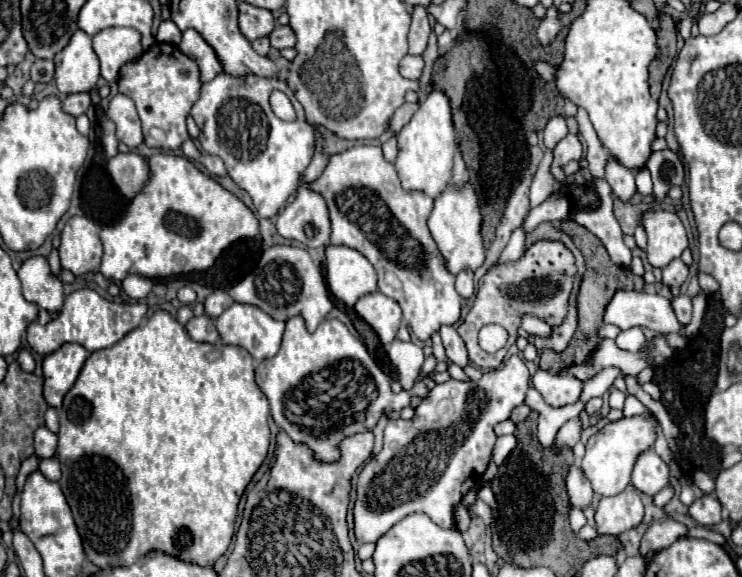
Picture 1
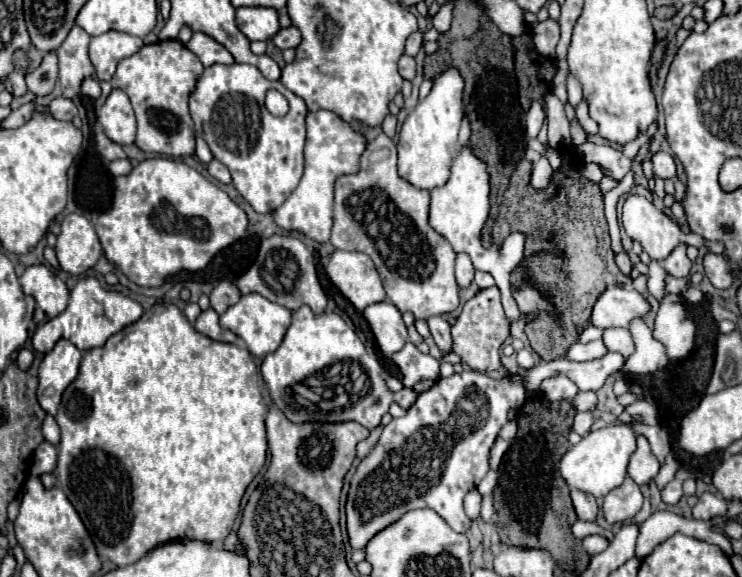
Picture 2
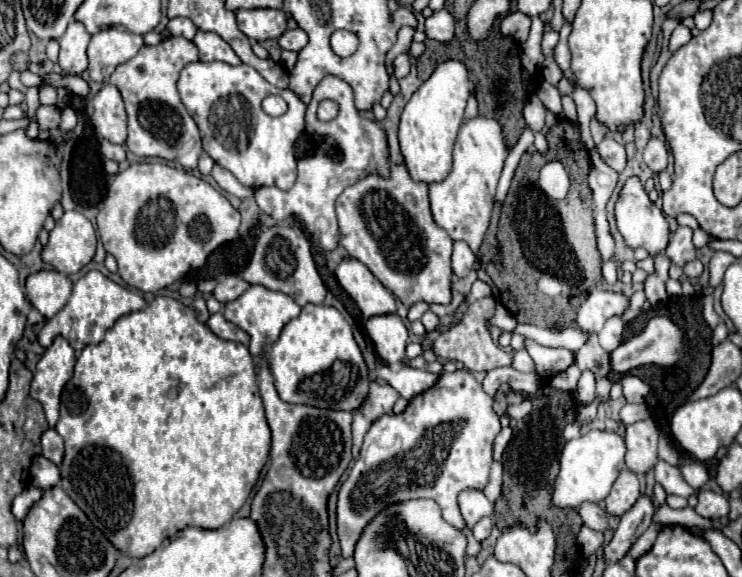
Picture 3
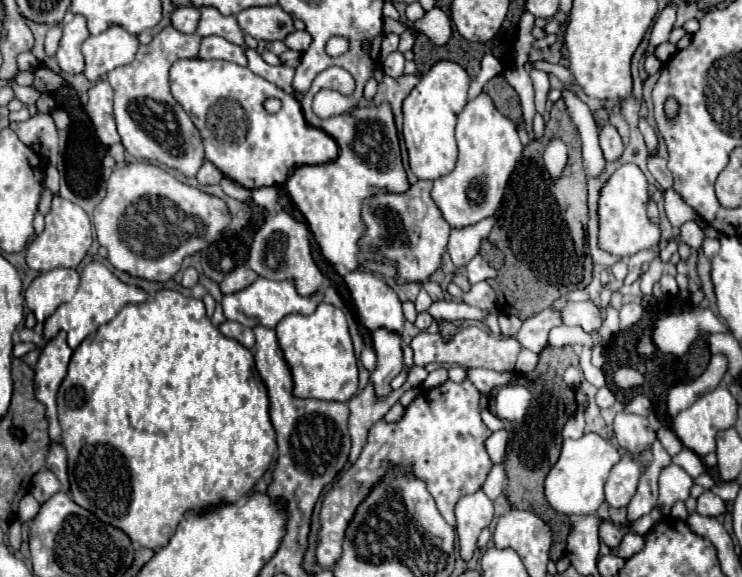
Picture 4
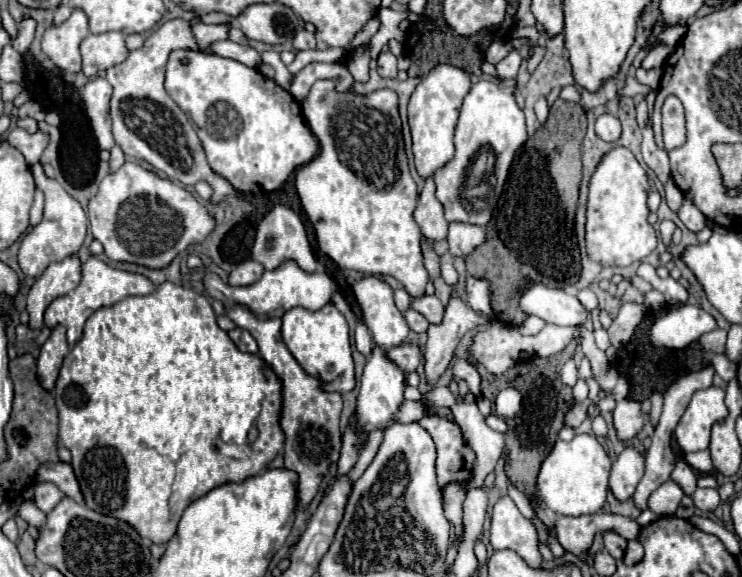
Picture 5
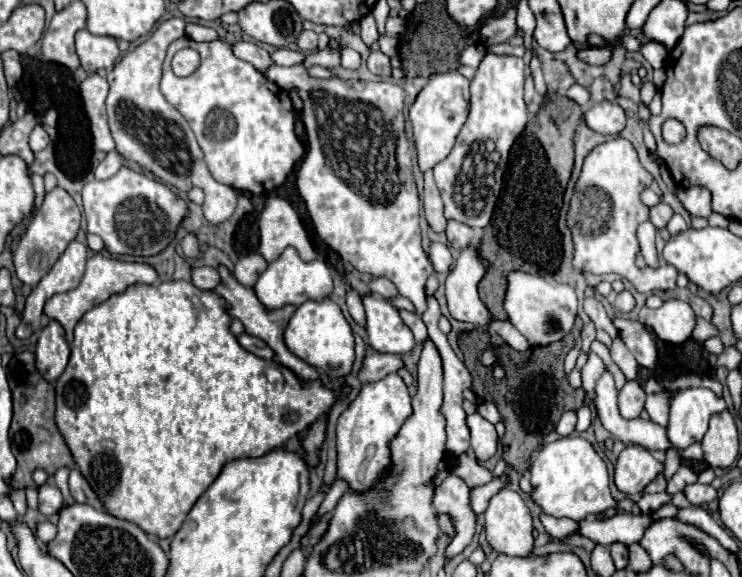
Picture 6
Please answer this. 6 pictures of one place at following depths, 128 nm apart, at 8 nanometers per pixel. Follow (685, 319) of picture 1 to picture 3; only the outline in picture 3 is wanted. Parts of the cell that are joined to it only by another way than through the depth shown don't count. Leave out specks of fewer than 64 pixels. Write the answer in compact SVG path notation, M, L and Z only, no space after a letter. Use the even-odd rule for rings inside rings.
M654 316L638 336L626 340L612 352L610 364L620 374L646 364L672 366L680 360L682 342L684 332L670 318ZM582 372L580 382L578 382L578 388L576 388L576 396L578 396L580 406L588 406L588 404L592 404L592 400L596 398L594 386L596 386L594 374L592 374L592 372Z

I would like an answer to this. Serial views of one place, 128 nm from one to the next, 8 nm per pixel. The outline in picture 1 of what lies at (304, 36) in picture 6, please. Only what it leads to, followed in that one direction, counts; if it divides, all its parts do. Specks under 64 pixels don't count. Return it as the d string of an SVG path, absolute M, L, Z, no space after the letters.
M278 24L268 38L270 38L270 44L272 44L274 48L278 48L278 50L282 50L282 48L292 48L292 46L296 44L296 34L294 34L294 30L292 30L290 26L280 26L280 24Z

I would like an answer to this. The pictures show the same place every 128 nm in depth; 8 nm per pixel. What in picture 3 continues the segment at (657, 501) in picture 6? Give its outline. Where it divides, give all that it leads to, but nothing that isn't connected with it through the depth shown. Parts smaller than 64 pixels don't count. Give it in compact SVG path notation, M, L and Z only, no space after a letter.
M658 460L656 464L656 482L666 490L666 494L676 494L676 496L692 496L694 488L682 478L682 472L678 466L672 466L664 460Z

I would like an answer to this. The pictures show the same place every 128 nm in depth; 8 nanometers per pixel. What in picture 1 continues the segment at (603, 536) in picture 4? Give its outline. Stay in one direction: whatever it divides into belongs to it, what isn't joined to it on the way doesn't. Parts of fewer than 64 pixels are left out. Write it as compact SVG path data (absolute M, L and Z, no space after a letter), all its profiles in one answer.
M572 466L570 472L568 472L568 478L566 478L566 486L568 486L568 496L570 496L570 502L572 506L584 510L586 506L592 504L592 486L588 484L586 476L580 472L578 466Z

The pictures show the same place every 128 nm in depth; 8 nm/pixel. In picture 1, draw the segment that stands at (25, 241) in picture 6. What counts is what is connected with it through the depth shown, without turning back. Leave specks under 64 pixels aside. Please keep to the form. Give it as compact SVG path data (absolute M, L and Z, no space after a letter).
M72 216L60 234L60 264L74 276L96 272L102 260L98 228L90 218Z

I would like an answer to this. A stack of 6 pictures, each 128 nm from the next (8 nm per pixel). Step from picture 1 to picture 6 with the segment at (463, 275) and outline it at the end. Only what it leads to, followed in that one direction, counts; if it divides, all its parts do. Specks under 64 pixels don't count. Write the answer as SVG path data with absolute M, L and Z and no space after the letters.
M448 220L446 236L448 236L448 242L450 242L456 250L460 250L460 248L466 248L466 246L472 242L474 230L472 230L472 228L468 228L468 226L466 226L466 224L462 224L462 222Z

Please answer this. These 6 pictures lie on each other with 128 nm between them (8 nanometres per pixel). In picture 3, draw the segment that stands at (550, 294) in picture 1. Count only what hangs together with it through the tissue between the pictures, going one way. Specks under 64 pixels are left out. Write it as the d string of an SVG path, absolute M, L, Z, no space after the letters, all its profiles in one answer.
M488 296L488 298L482 298L482 300L476 300L468 306L464 318L448 328L446 332L442 332L434 344L432 344L432 352L438 356L438 358L444 358L444 360L454 360L454 362L462 362L468 370L472 372L488 372L492 368L500 368L500 366L510 366L512 364L512 352L506 352L504 348L498 348L488 332L488 322L486 318L490 318L494 314L494 298Z

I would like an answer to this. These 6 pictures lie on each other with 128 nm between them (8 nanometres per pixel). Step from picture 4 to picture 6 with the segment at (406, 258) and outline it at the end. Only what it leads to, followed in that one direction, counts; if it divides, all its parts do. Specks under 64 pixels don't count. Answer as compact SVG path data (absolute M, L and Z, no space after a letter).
M426 170L424 172L424 210L426 210L426 220L428 224L432 226L434 232L444 232L446 228L446 218L444 218L444 208L442 208L442 198L440 198L440 192L436 188L436 182L434 182L434 176L432 176L432 170Z

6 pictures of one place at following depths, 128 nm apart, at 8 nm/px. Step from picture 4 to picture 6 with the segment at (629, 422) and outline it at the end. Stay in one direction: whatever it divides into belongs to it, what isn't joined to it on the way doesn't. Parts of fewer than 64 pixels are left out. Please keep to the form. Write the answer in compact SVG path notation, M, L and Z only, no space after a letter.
M626 380L626 384L622 386L622 390L618 394L620 414L624 418L640 416L640 412L644 408L644 398L646 398L646 392L642 390L640 382L638 380Z

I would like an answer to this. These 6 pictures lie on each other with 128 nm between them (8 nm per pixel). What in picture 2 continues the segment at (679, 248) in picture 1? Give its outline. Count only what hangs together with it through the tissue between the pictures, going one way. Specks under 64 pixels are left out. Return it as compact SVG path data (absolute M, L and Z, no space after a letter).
M630 194L628 198L626 198L626 202L624 202L624 210L622 210L622 226L624 226L624 230L626 230L626 234L632 238L632 240L636 240L636 242L640 242L642 244L642 248L644 248L644 252L652 258L652 260L664 260L674 248L676 248L676 244L680 244L680 240L684 240L686 244L690 244L690 246L698 246L698 248L708 248L708 252L714 252L714 254L722 254L724 252L724 244L722 242L710 242L710 240L704 240L702 236L698 236L698 234L692 234L692 232L682 232L682 228L674 222L674 220L670 220L662 210L658 210L650 200L646 200L644 196L634 196L634 194Z

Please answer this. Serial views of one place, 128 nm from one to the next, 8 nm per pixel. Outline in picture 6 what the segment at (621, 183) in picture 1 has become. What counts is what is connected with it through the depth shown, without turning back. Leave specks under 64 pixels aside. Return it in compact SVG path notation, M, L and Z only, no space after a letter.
M602 100L602 102L596 102L586 114L584 114L584 122L588 128L600 132L600 134L620 134L624 130L624 124L626 124L626 116L624 116L624 110L610 102L610 100Z

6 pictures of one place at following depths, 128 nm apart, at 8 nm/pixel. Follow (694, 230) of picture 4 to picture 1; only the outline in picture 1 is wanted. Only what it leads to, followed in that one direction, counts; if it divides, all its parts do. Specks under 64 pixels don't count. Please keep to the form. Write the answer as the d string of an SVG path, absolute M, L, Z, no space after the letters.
M680 258L672 260L668 266L662 268L662 284L670 288L678 288L686 278L688 278L688 266Z

